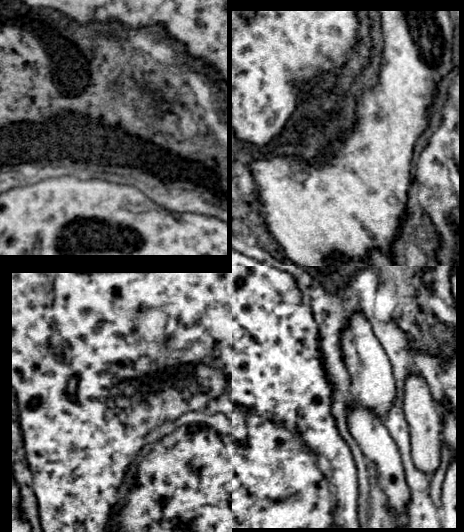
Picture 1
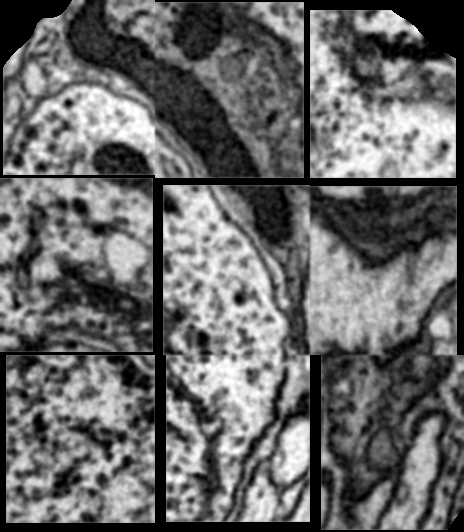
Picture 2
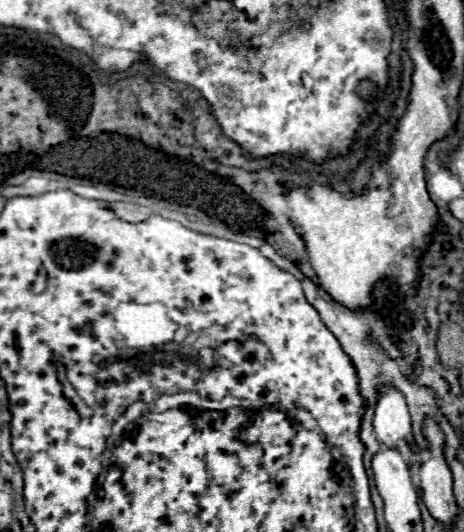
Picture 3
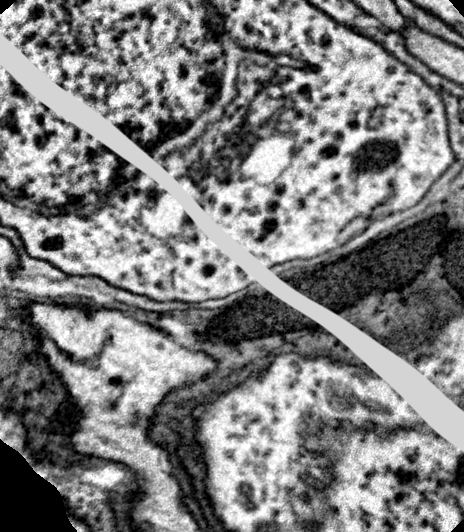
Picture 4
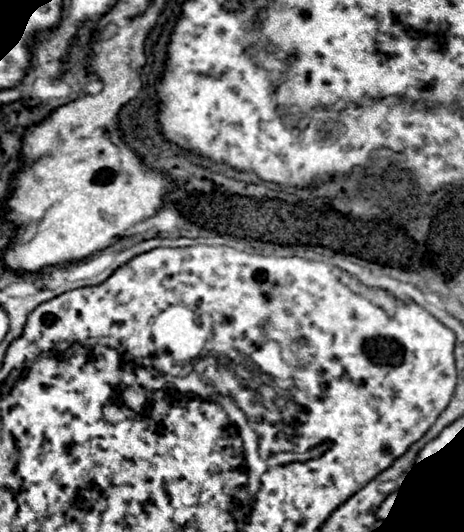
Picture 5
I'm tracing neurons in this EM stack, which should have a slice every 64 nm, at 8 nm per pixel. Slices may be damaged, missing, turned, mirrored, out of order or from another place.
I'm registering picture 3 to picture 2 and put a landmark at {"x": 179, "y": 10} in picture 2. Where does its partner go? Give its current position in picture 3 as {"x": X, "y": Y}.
{"x": 46, "y": 82}

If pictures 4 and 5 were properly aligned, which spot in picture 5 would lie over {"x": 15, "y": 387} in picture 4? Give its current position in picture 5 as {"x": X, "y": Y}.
{"x": 6, "y": 183}

